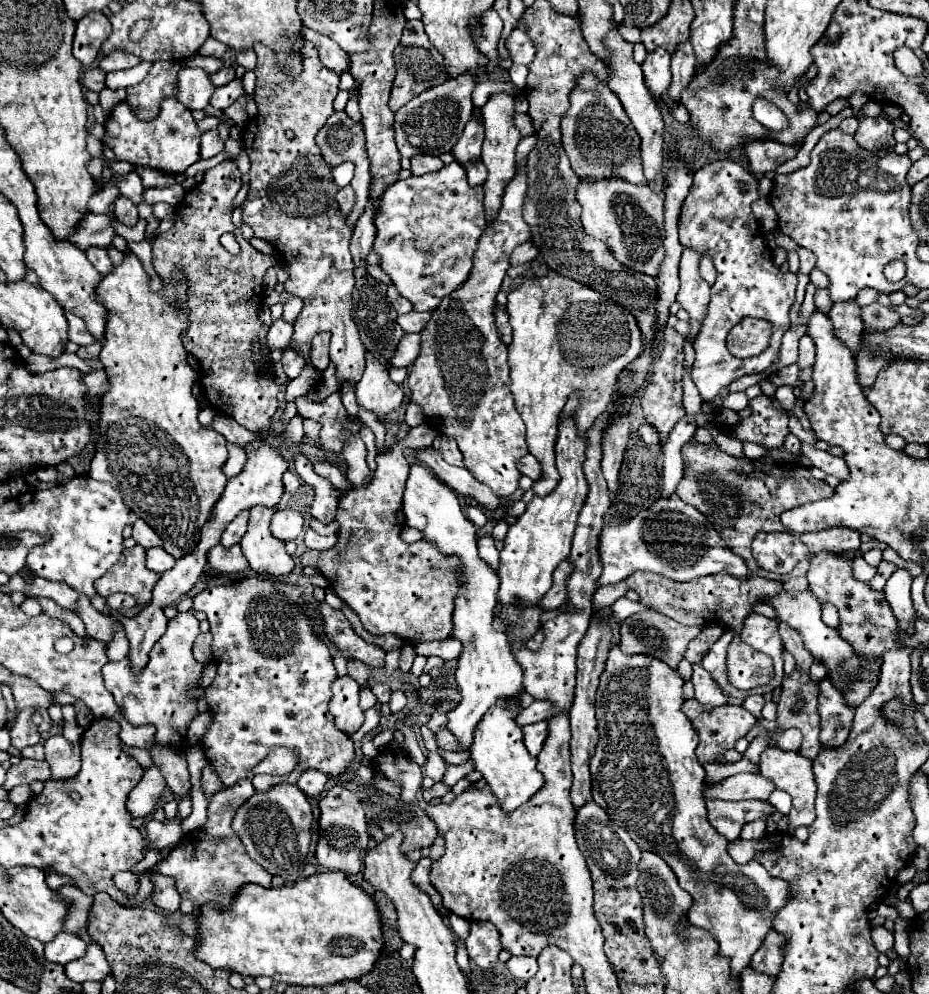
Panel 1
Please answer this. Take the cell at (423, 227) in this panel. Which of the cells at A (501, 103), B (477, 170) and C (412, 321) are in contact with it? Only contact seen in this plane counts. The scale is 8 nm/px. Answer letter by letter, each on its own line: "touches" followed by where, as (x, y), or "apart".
A: touches (483, 205)
B: touches (468, 182)
C: touches (421, 311)

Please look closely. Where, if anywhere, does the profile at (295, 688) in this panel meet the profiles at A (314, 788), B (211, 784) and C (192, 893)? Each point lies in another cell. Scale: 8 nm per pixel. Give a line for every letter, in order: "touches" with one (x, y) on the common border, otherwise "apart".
A: touches (314, 769)
B: touches (216, 773)
C: touches (235, 783)

